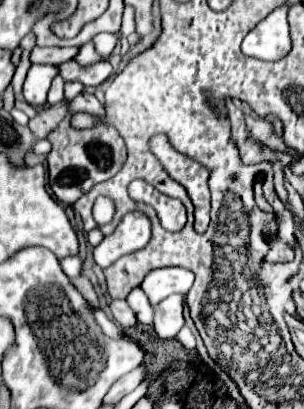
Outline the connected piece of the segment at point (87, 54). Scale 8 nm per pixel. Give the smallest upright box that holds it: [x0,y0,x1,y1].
[75,43,101,65]

